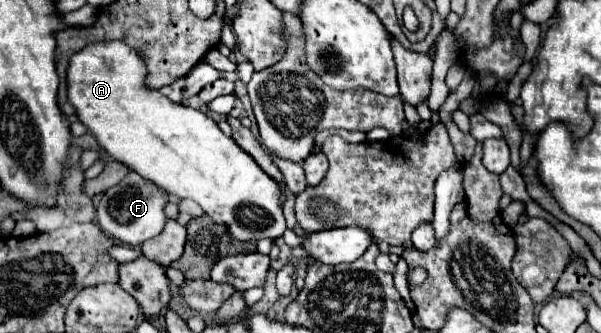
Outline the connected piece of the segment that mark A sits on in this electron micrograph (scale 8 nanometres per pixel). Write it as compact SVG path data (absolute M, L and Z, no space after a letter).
M104 40L102 44L90 44L76 52L68 64L68 102L74 106L78 120L92 132L100 148L116 162L128 166L144 180L156 184L166 194L176 198L190 198L204 208L214 222L224 224L236 240L260 240L280 238L286 230L282 212L282 188L266 176L254 158L242 150L232 138L224 136L218 124L204 112L172 102L160 90L146 88L146 62L138 52L120 40Z

